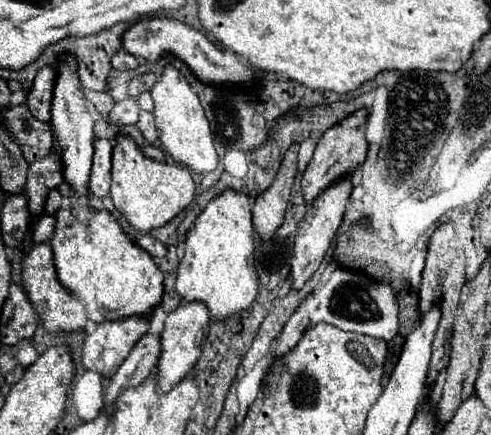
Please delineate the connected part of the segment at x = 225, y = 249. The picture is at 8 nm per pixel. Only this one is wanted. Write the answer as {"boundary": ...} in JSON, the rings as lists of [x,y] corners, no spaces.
{"boundary":[[[224,189],[220,195],[216,195],[206,209],[196,217],[194,227],[186,235],[186,247],[184,257],[178,265],[178,279],[176,279],[176,291],[186,301],[202,301],[208,305],[212,319],[222,319],[232,313],[240,313],[242,309],[248,309],[258,293],[258,275],[254,267],[254,227],[252,227],[252,211],[248,195]]]}

